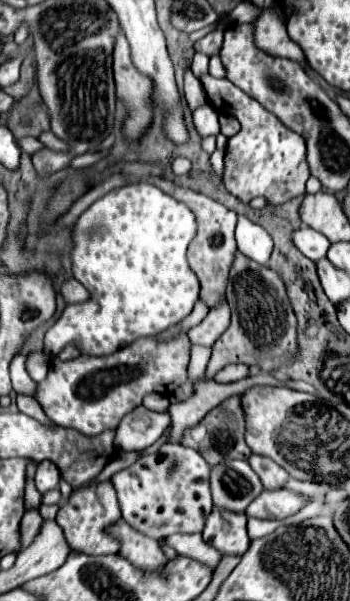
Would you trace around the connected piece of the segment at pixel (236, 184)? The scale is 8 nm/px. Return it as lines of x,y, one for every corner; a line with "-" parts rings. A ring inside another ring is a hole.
211,73
201,75
207,101
223,115
233,115
241,123
241,131
229,139
225,149
223,183
229,193
249,203
255,197
269,199
271,205
285,203
293,197
305,195
305,183
311,177
305,141
299,133
287,129
271,111
263,109
259,101
239,91
229,79
215,79

